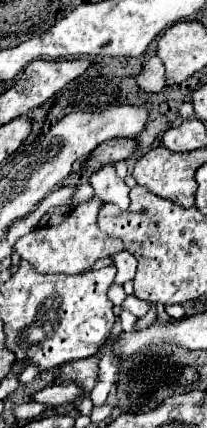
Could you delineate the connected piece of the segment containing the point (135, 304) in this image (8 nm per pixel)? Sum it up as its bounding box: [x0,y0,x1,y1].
[122,295,150,317]

